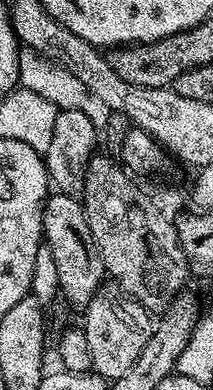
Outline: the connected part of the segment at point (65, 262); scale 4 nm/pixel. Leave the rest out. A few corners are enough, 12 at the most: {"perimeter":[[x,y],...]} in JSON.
{"perimeter":[[56,190],[43,243],[63,299],[88,307],[106,280],[83,203]]}

